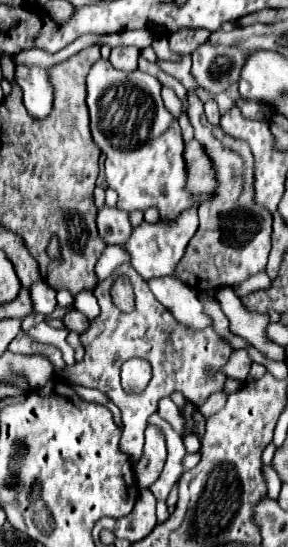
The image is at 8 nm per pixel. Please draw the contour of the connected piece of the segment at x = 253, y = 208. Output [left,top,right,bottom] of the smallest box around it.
[174,91,272,291]

